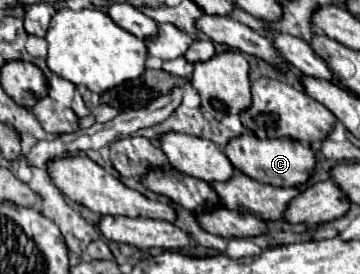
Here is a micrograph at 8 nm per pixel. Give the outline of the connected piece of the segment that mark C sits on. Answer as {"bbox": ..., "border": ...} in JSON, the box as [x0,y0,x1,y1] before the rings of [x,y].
{"bbox":[224,136,316,188],"border":[[[238,136],[228,142],[224,152],[240,172],[244,172],[246,176],[250,176],[258,182],[270,184],[270,186],[288,188],[288,186],[306,184],[314,176],[314,168],[316,168],[314,150],[310,146],[304,146],[298,140],[290,140],[290,138],[260,140],[256,136]]]}

